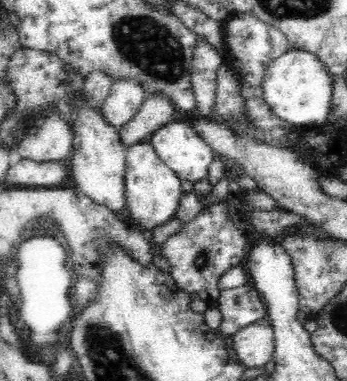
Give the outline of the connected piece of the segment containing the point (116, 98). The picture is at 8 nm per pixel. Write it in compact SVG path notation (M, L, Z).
M132 78L116 80L102 104L106 121L117 128L130 122L145 100L144 86Z

